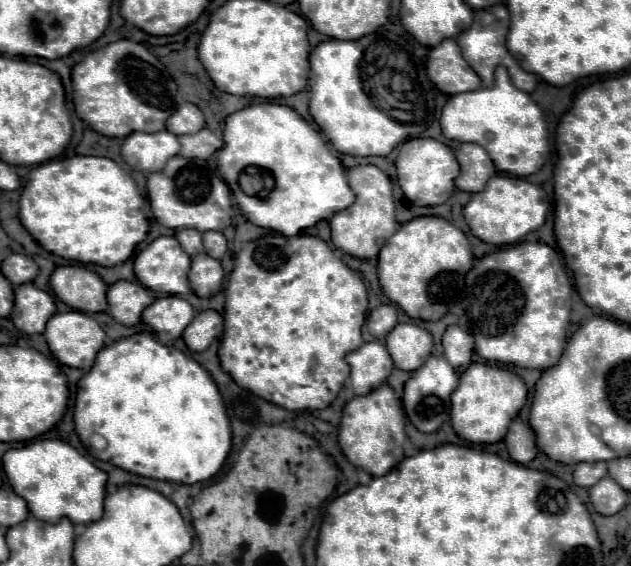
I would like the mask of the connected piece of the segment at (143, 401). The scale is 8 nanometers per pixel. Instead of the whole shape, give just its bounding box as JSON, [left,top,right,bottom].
[75,333,232,483]

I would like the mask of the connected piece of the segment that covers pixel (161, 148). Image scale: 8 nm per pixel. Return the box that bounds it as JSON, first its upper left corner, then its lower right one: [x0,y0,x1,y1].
[121,131,179,171]

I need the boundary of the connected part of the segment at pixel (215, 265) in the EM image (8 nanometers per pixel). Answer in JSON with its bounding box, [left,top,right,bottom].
[189,253,223,297]

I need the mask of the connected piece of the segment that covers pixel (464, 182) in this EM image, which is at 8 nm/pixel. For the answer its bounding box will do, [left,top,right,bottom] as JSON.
[455,143,497,191]

